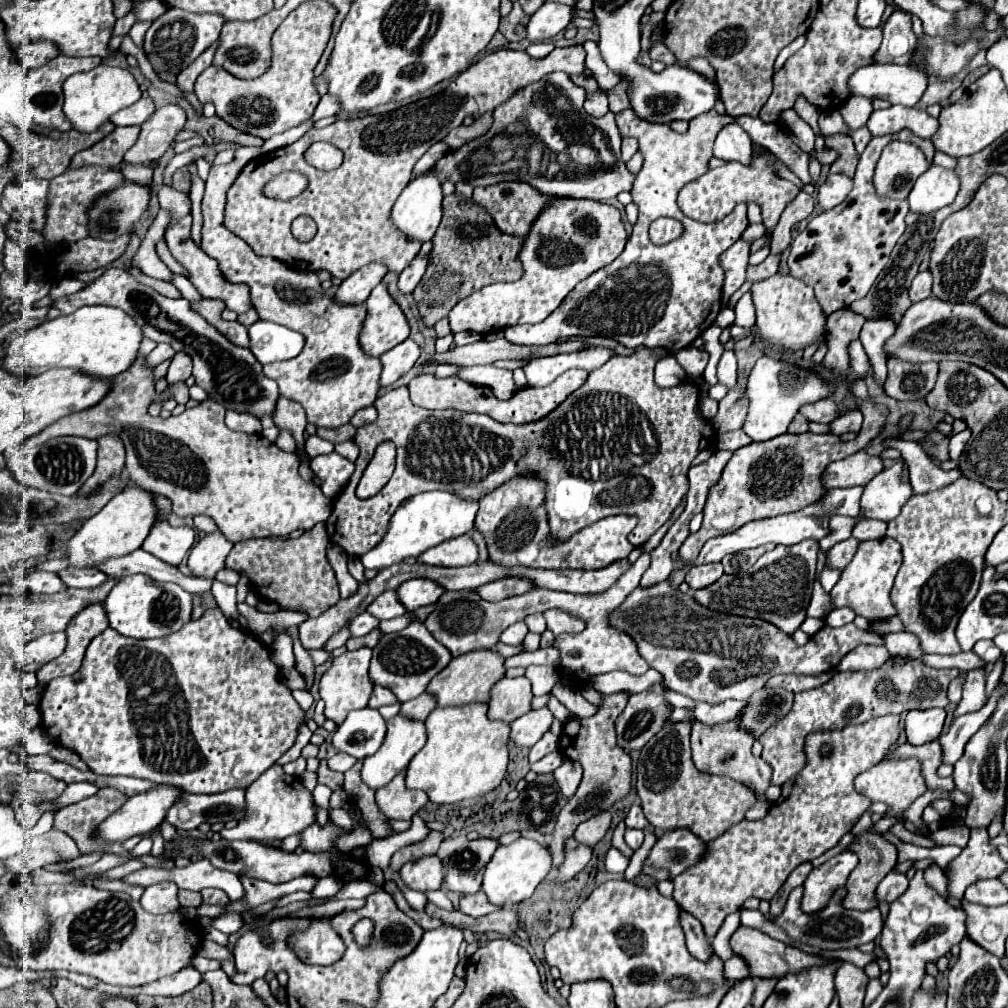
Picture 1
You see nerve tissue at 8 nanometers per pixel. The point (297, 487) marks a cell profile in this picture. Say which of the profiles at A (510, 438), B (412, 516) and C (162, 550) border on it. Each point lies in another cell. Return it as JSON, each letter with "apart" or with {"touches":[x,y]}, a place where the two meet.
{"A":{"touches":[331,511]},"B":"apart","C":{"touches":[169,502]}}

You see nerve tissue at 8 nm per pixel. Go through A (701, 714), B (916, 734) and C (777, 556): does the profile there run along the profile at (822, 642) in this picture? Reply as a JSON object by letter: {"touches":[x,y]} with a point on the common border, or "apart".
{"A":{"touches":[721,701]},"B":"apart","C":{"touches":[739,615]}}

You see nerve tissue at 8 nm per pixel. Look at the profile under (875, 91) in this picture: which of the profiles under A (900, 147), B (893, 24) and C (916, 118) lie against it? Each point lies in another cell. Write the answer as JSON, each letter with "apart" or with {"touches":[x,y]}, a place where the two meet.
{"A":"apart","B":{"touches":[893,63]},"C":{"touches":[903,105]}}

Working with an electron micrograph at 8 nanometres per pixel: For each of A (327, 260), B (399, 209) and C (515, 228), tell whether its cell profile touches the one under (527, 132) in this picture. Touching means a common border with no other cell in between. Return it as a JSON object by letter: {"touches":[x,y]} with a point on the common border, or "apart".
{"A":{"touches":[529,83]},"B":{"touches":[437,174]},"C":{"touches":[520,181]}}

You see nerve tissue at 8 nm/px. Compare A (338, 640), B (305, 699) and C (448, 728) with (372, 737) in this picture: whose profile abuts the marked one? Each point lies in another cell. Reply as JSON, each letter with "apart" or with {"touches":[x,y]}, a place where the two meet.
{"A":"apart","B":"apart","C":"apart"}

